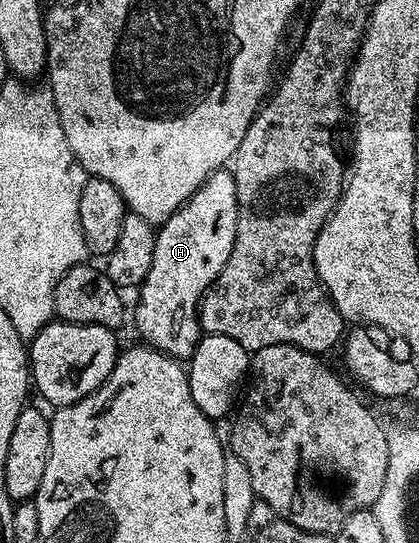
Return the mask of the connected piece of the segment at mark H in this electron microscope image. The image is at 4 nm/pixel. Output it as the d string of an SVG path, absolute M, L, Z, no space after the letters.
M223 168L210 174L201 188L167 222L157 227L152 268L148 268L148 276L137 291L138 307L132 310L145 345L170 358L192 358L200 339L198 308L206 291L228 264L228 256L232 256L237 223L236 180L229 169Z

